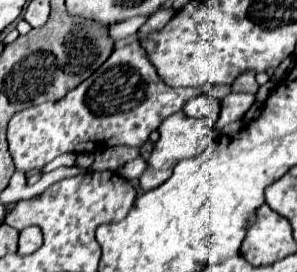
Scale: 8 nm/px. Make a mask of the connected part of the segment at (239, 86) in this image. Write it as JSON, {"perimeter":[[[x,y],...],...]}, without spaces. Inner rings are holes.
{"perimeter":[[[253,71],[241,73],[241,75],[233,81],[231,89],[233,89],[233,91],[247,91],[247,93],[253,93],[253,95],[255,95],[257,89],[259,89],[259,85],[257,85],[257,81],[255,81],[255,73],[253,73]]]}

